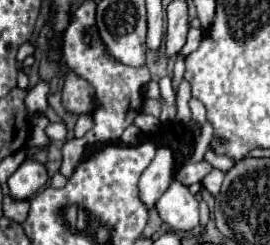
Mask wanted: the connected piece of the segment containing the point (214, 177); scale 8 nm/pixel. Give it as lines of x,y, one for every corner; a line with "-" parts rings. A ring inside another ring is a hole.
213,169
205,179
203,179
203,187
215,197
217,193
219,193
219,187
221,187
221,183
223,183
223,173
219,171
219,169

